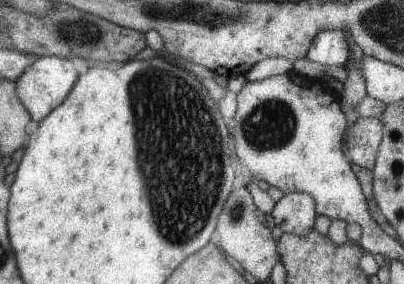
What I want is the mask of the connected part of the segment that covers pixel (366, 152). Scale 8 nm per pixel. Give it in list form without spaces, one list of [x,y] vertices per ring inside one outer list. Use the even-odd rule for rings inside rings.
[[[359,117],[346,134],[347,156],[351,157],[351,162],[373,170],[384,132],[385,128],[379,117]]]

